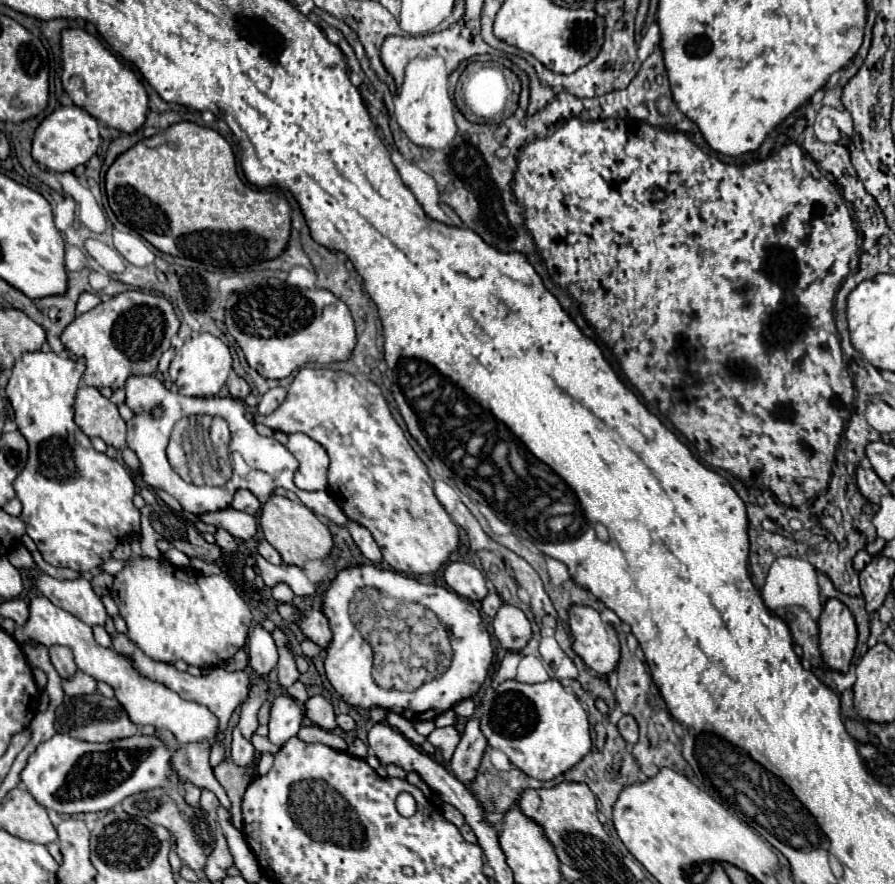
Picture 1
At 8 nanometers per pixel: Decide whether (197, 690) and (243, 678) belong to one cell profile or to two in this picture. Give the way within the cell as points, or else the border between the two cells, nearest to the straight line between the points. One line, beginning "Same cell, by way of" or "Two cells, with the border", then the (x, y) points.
Same cell, by way of (206, 697), (238, 687)

